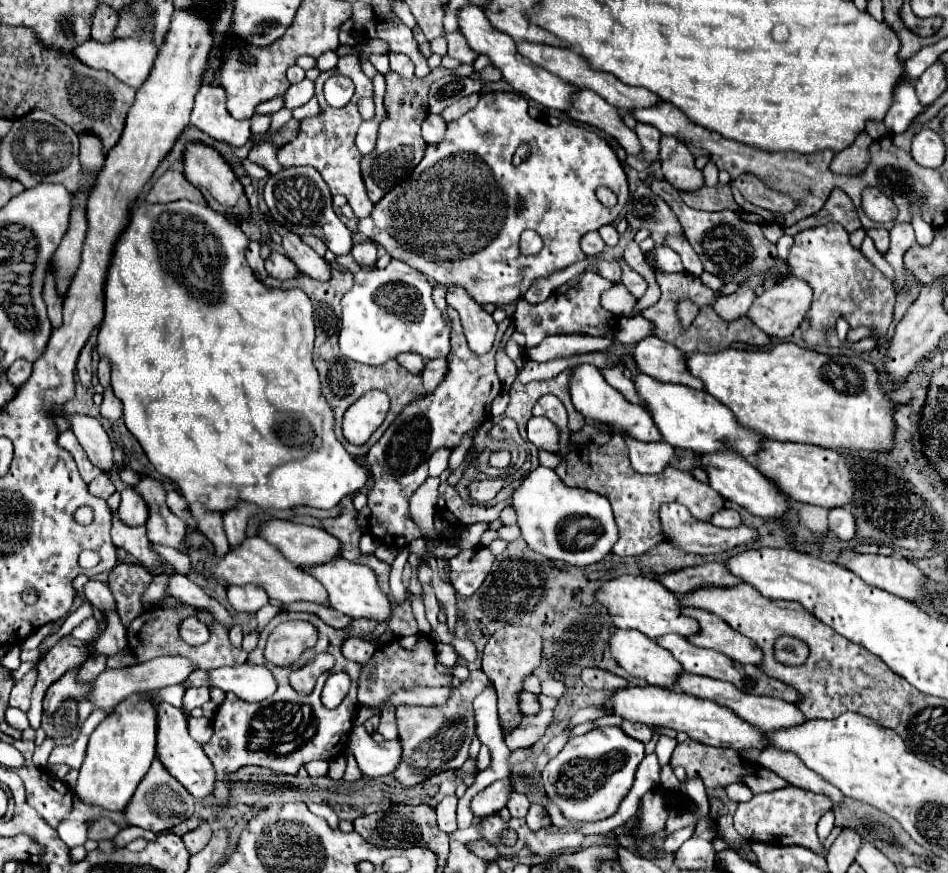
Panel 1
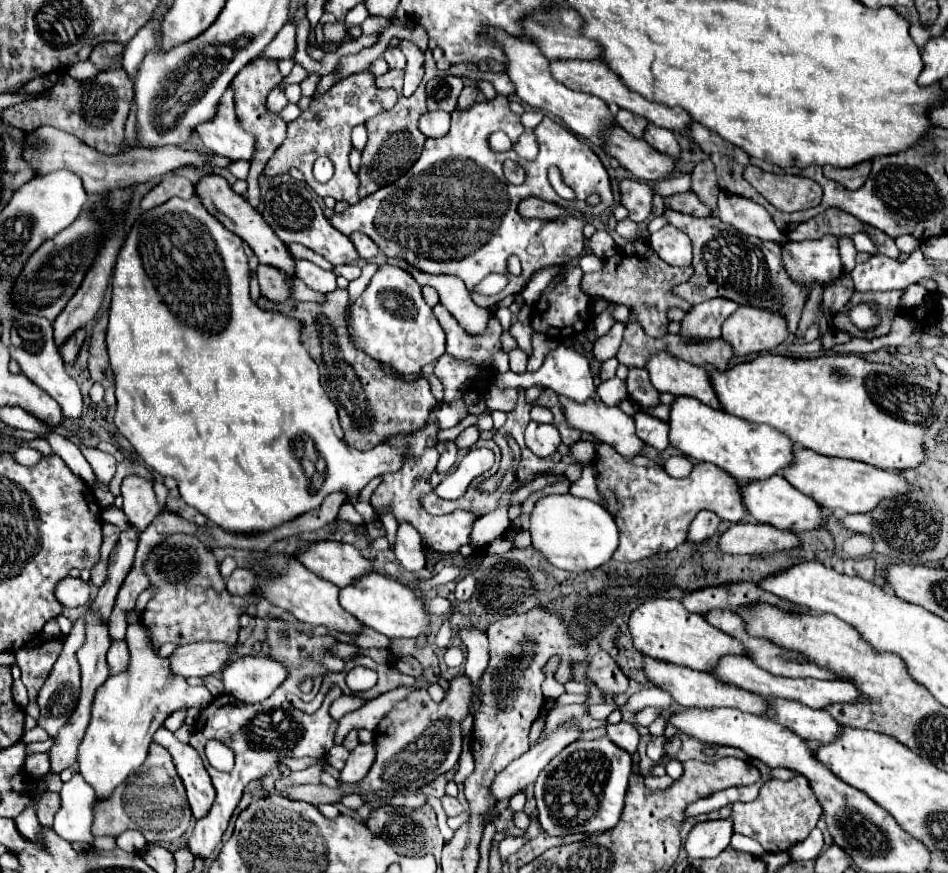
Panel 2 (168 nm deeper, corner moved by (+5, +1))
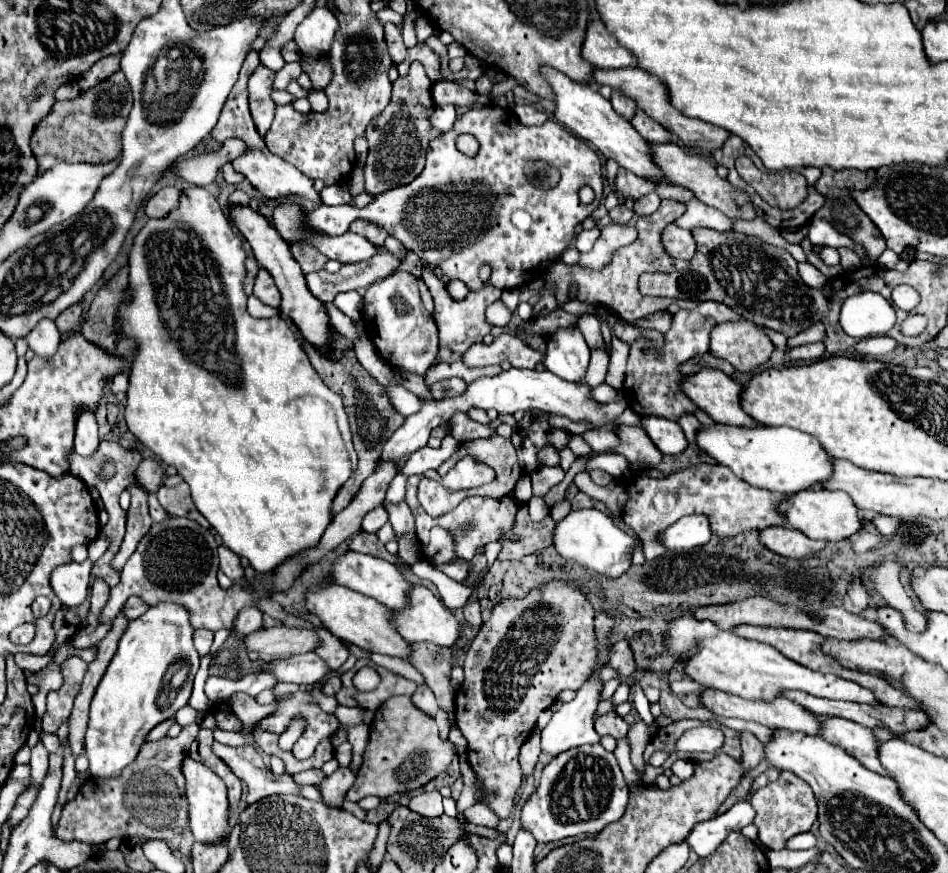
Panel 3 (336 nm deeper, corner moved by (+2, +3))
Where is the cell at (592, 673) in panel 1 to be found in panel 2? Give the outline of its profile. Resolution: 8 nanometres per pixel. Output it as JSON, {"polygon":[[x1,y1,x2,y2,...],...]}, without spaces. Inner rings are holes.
{"polygon":[[597,652,587,664,587,680,593,682,605,694,619,694,627,690,627,678,619,666,605,654]]}

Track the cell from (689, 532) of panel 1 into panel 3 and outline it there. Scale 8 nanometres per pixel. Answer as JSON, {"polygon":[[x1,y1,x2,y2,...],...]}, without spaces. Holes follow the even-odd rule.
{"polygon":[[766,528,760,532,762,544,784,556,784,558,804,558,810,552,820,552,822,546,826,546,824,540,812,540,800,530,792,528]]}

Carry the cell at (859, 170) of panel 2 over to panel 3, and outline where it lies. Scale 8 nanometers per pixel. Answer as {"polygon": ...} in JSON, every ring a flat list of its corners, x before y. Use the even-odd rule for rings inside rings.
{"polygon":[[822,168,822,176,816,182,816,190,826,198,826,204,816,212,816,216,822,216,826,220,830,220,838,232,842,232,844,236,850,236,852,240,858,240,858,244,862,244,862,248,866,248,866,260,876,264,876,260,880,258,880,254,886,250,886,242,882,238,882,234,878,232,878,228,872,224,872,220,860,210,860,206,854,202,852,192,854,190,868,190,876,180,876,172,874,170,832,170,832,168]]}

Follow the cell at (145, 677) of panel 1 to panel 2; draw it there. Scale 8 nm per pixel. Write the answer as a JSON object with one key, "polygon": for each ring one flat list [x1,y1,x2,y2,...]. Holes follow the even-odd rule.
{"polygon":[[219,642,187,644,187,646,179,646,169,656,169,666,173,674,179,674,183,678,207,676,223,670,231,652,233,648]]}

